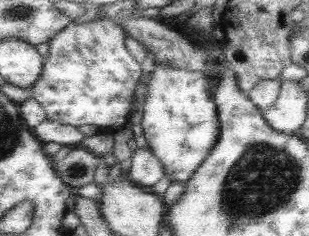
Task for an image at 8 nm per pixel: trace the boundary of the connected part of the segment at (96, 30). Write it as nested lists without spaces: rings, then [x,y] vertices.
[[[97,18],[88,24],[73,24],[70,23],[64,30],[61,30],[56,36],[48,42],[49,43],[49,54],[47,58],[43,59],[43,70],[41,71],[40,78],[33,83],[30,90],[30,95],[44,108],[46,118],[53,120],[61,124],[67,124],[71,126],[83,126],[83,124],[93,124],[93,126],[99,127],[99,132],[115,133],[119,128],[124,128],[128,124],[128,119],[133,106],[134,94],[137,88],[139,78],[143,74],[143,68],[141,63],[137,62],[126,47],[125,39],[127,33],[121,25],[117,25],[117,21],[111,21],[103,18]]]

